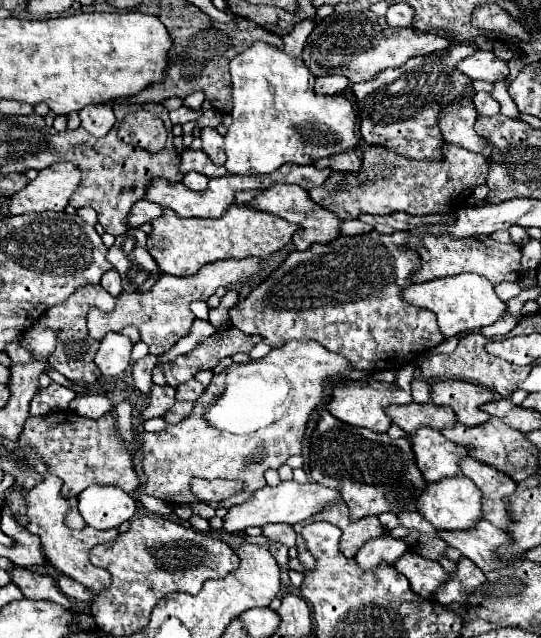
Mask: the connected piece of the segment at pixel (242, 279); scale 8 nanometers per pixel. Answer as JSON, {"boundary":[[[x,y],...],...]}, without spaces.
{"boundary":[[[244,258],[244,260],[226,260],[212,262],[202,266],[196,274],[186,278],[176,278],[162,274],[160,280],[148,292],[122,292],[116,296],[116,308],[110,314],[102,314],[102,310],[90,310],[88,314],[88,334],[94,340],[100,340],[108,332],[120,332],[126,326],[136,326],[140,332],[140,340],[148,344],[150,354],[160,356],[174,346],[182,334],[186,334],[196,320],[190,312],[190,302],[208,300],[218,286],[242,286],[248,284],[250,278],[264,268],[264,260],[260,258]]]}

